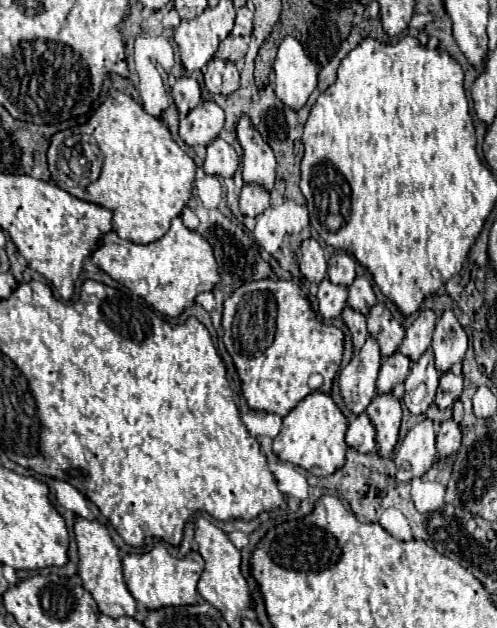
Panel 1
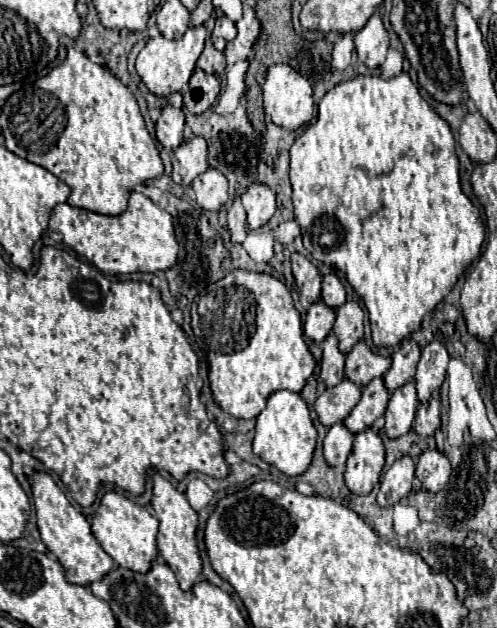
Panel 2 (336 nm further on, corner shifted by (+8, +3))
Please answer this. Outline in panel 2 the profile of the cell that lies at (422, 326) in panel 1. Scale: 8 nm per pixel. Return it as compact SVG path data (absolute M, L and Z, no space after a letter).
M406 338L400 348L392 354L392 366L384 374L384 384L392 392L400 388L404 382L410 382L416 374L416 366L420 360L420 346L412 340Z

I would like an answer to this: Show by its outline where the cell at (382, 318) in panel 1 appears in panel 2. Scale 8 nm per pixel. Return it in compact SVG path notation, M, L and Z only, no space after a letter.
M360 340L348 354L346 354L346 378L352 382L364 386L372 378L384 376L384 372L390 366L390 358L376 354L374 350L368 348L364 340Z

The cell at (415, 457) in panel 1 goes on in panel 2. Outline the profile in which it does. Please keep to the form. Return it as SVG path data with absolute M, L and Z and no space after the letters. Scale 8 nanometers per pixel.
M410 456L398 458L388 472L380 478L380 492L378 492L378 504L380 506L392 506L406 498L406 494L412 490L416 464Z

